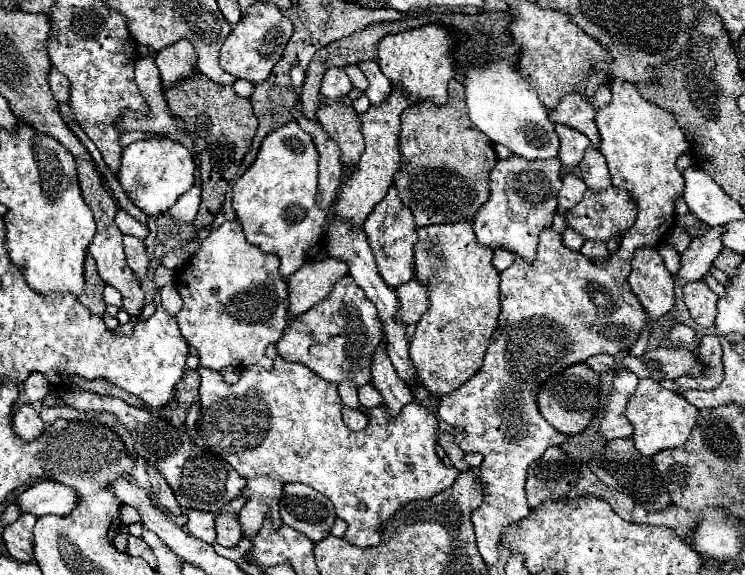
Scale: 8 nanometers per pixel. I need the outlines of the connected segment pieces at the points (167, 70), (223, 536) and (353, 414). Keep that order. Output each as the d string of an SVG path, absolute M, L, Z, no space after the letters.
M182 40L182 42L176 42L176 44L160 50L156 54L156 66L160 70L164 88L168 88L170 84L174 84L186 76L192 76L196 70L196 54L194 54L192 44Z
M218 514L216 516L216 542L232 548L240 542L242 538L242 530L240 530L240 522L236 514Z
M344 408L342 410L342 416L344 416L344 422L350 430L364 430L366 424L368 424L368 418L364 412L356 410L356 408Z

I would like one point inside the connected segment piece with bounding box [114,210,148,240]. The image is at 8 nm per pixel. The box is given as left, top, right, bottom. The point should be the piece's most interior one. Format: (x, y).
(128, 225)

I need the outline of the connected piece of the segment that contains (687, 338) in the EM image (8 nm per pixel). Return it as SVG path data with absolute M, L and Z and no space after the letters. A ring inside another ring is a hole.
M674 322L666 336L666 342L692 342L692 340L694 340L694 330L680 322Z

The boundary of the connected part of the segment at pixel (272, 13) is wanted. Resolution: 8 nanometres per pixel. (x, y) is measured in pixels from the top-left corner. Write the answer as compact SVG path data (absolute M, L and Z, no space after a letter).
M256 2L246 10L240 24L234 26L232 34L226 38L220 50L222 68L226 68L226 72L234 74L236 78L244 78L254 84L264 82L270 76L274 64L280 60L290 36L292 36L292 22L276 8L276 4Z

